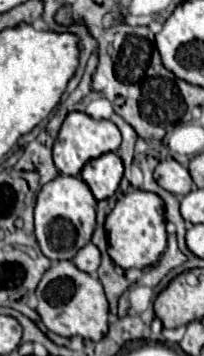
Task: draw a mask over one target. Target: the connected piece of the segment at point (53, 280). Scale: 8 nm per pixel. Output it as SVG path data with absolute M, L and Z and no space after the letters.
M70 260L54 262L42 276L38 288L38 314L48 330L60 336L82 336L90 340L100 340L108 332L108 302L102 284L90 274L78 270Z

